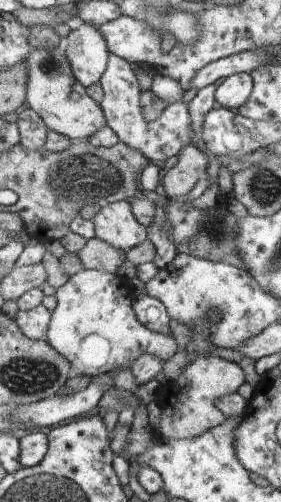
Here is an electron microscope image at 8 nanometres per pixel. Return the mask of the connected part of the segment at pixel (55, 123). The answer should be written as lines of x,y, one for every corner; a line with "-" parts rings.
62,37
55,48
30,51
25,59
29,71
26,106
42,118
48,130
65,135
72,141
88,140
107,125
108,119
100,104
88,95
87,88
75,78
66,49
67,41

